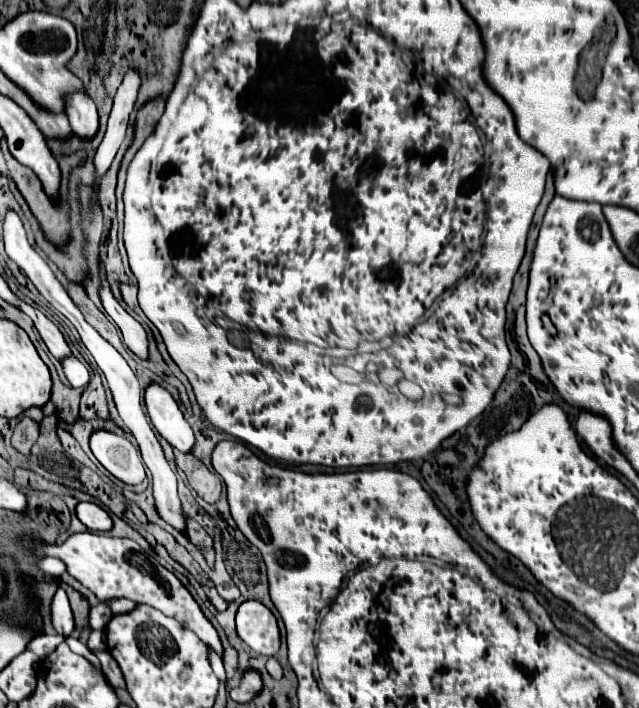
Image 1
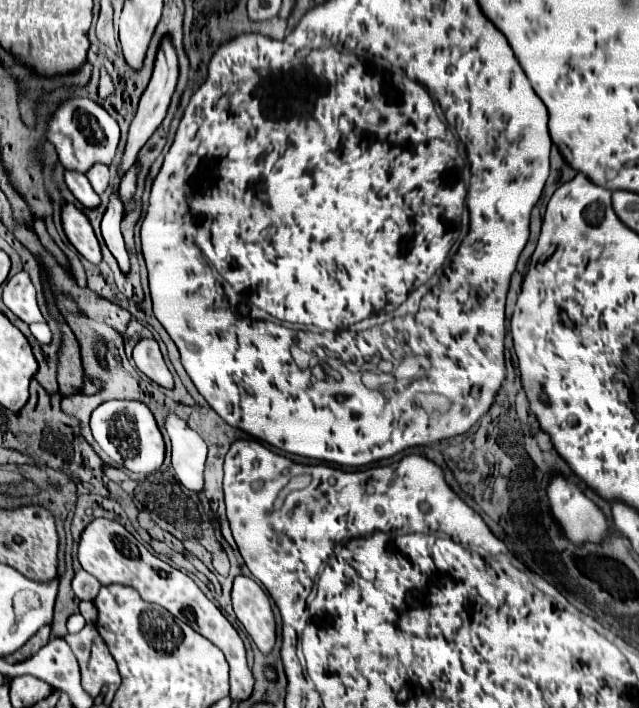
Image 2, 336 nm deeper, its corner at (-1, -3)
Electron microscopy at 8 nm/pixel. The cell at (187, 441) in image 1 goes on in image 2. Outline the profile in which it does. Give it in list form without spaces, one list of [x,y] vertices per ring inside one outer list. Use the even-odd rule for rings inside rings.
[[[178,415],[166,417],[166,431],[172,441],[172,465],[176,471],[176,479],[186,489],[200,493],[204,489],[206,443]]]

